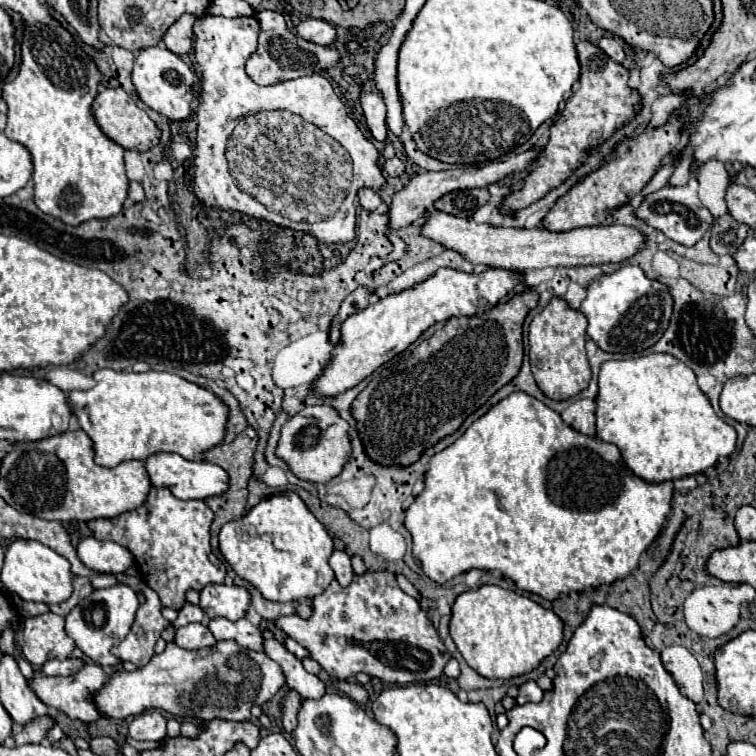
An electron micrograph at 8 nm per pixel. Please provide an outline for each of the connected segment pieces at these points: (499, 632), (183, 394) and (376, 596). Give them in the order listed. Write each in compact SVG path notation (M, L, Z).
M483 585L461 593L453 603L451 637L471 669L487 679L511 679L539 667L563 641L563 621L515 591Z
M99 369L93 373L93 379L97 381L95 387L89 391L71 391L67 399L79 429L93 441L97 465L115 467L123 461L147 459L159 451L195 459L223 441L229 409L211 391L179 375Z
M367 571L361 577L353 577L349 587L341 587L337 581L333 581L319 597L313 599L311 619L289 615L289 617L277 617L273 623L285 635L303 645L333 679L351 679L357 673L367 673L371 677L379 677L385 683L397 683L397 685L423 683L439 677L443 673L445 663L451 659L435 627L427 619L427 613L413 597L409 597L399 589L395 577L387 571L381 573Z

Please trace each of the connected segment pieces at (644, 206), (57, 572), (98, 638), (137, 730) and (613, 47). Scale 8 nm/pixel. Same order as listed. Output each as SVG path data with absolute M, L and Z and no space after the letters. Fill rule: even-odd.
M689 179L689 183L685 187L663 187L657 193L651 193L649 197L645 197L641 201L641 205L637 207L637 217L647 221L647 225L663 231L669 239L681 243L681 245L695 245L703 233L709 229L709 225L713 223L713 215L709 213L707 207L703 207L703 203L697 197L697 179Z
M15 539L5 549L5 565L1 571L1 583L9 593L19 595L23 601L39 601L45 605L63 603L69 599L73 591L73 573L71 565L65 557L55 553L53 549L41 545L39 541Z
M113 585L107 589L97 589L93 591L87 599L83 599L79 603L79 609L75 607L67 617L67 635L75 641L75 645L97 665L101 667L109 667L109 665L117 665L121 663L117 657L111 655L111 647L119 645L119 641L123 641L123 637L127 637L135 613L137 613L139 601L137 601L137 593L129 587L129 585Z
M157 711L141 713L129 723L129 737L137 741L163 741L167 739L167 719Z
M603 37L603 39L599 39L599 41L597 41L597 47L599 47L605 55L609 55L613 61L617 61L617 63L621 63L621 61L625 59L623 45L621 45L621 41L615 39L615 37Z

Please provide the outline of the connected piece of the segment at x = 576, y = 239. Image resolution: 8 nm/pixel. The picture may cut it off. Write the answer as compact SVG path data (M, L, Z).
M425 211L425 223L421 225L421 235L441 243L445 249L457 251L463 259L471 263L485 263L491 267L503 269L539 269L539 267L581 267L581 265L601 265L601 263L623 263L631 259L635 253L645 249L645 235L629 225L597 225L597 227L581 227L563 233L551 233L547 229L501 229L491 225L477 225L473 219L461 219L455 215L447 215L441 211Z

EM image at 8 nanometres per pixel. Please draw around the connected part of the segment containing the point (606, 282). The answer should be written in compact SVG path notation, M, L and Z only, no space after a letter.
M623 265L611 275L601 275L587 285L587 297L579 311L587 317L587 337L607 353L641 353L655 345L669 325L673 301L667 287L647 279L639 267Z

